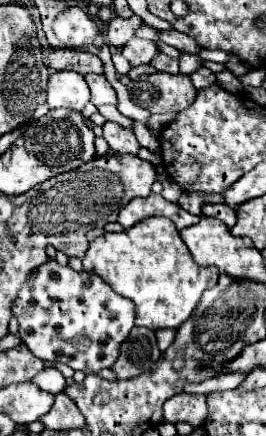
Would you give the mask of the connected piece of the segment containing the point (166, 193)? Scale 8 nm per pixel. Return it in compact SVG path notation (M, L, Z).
M164 180L164 182L162 182L162 186L164 186L164 190L162 190L162 196L164 196L166 200L172 200L172 202L176 202L176 200L178 200L178 196L182 194L180 186L178 186L176 182L172 182L172 180Z

